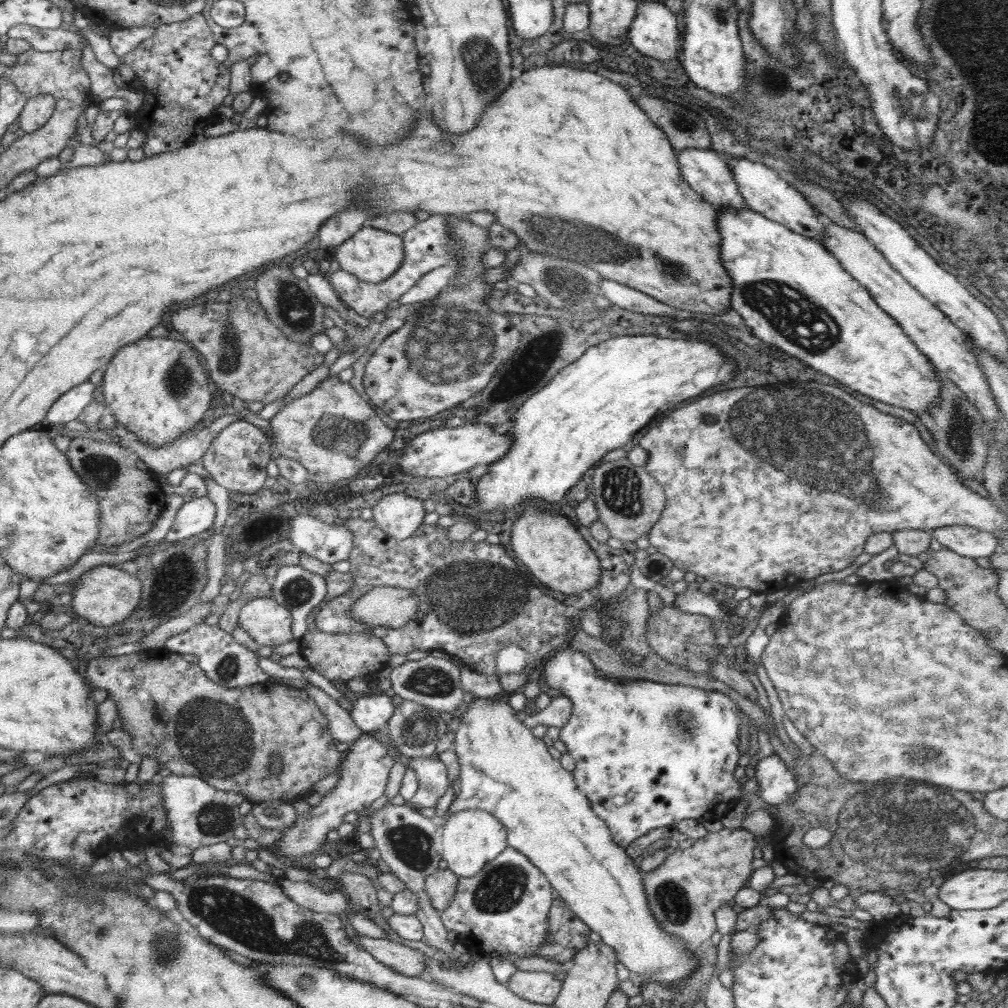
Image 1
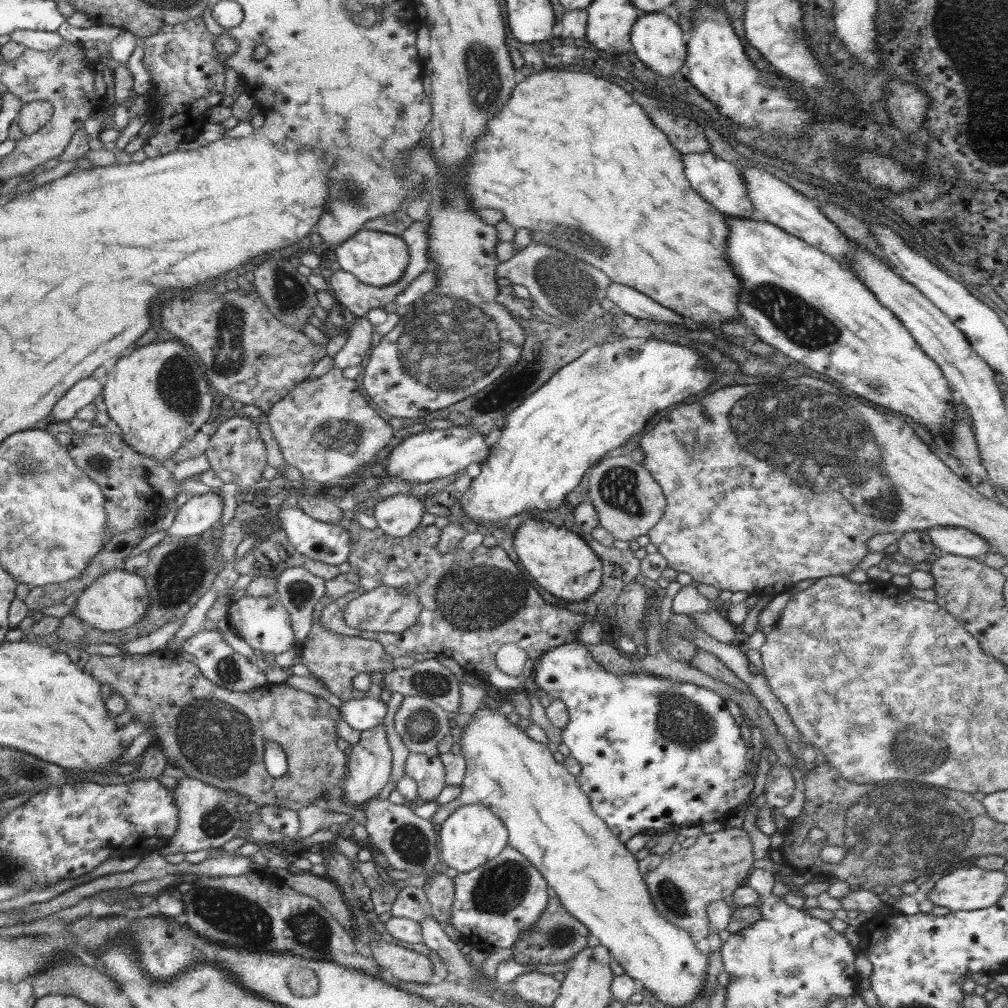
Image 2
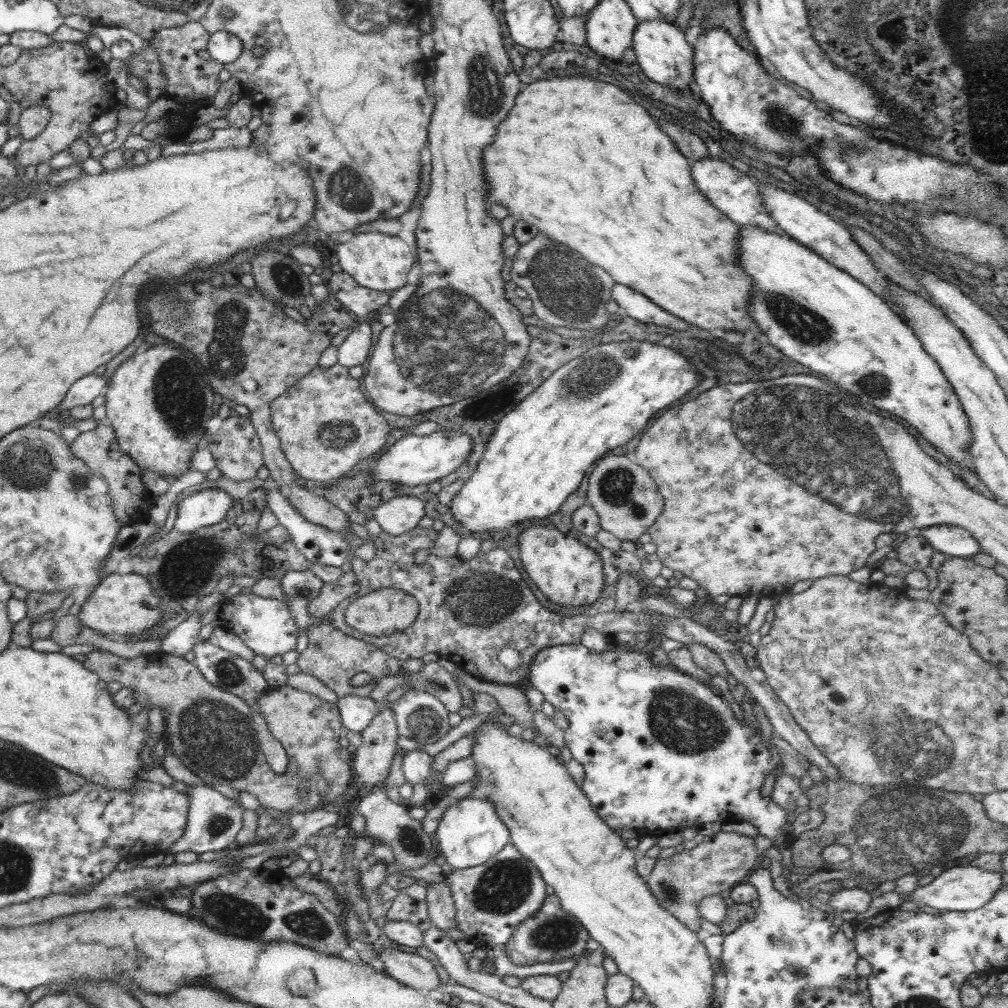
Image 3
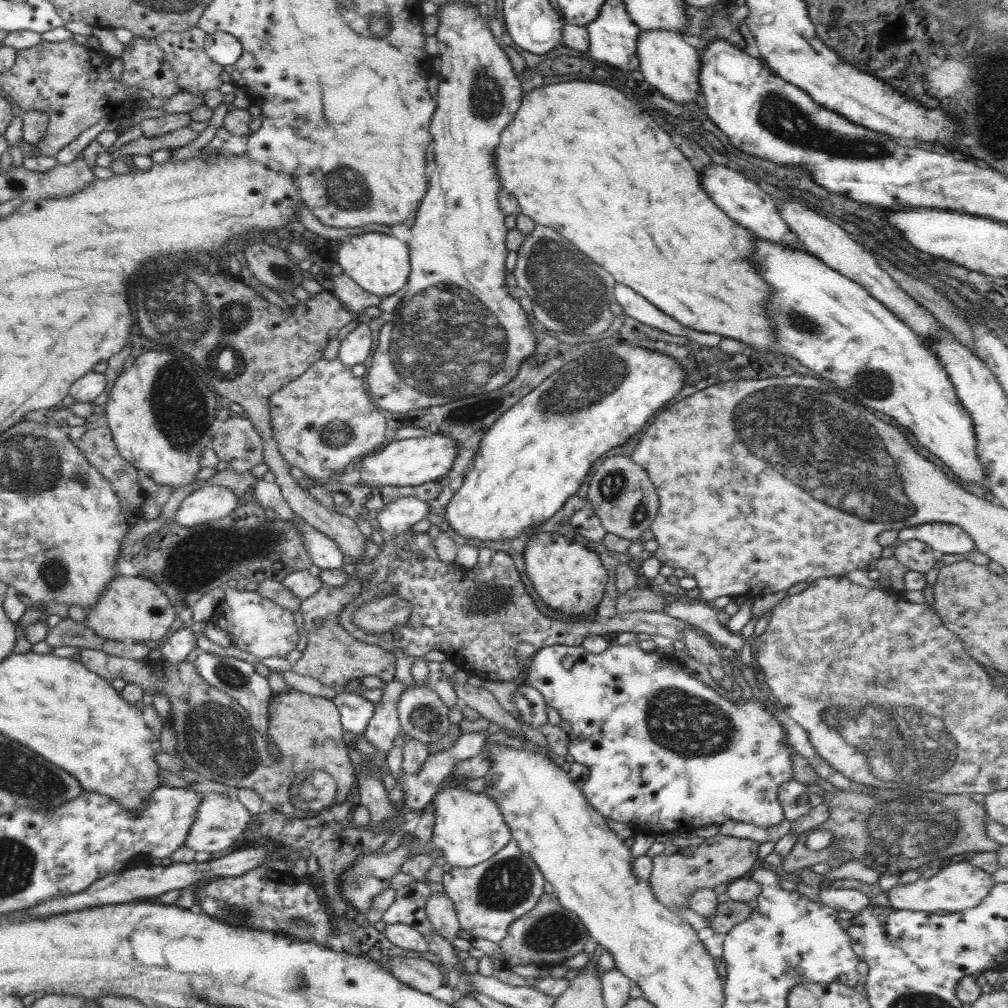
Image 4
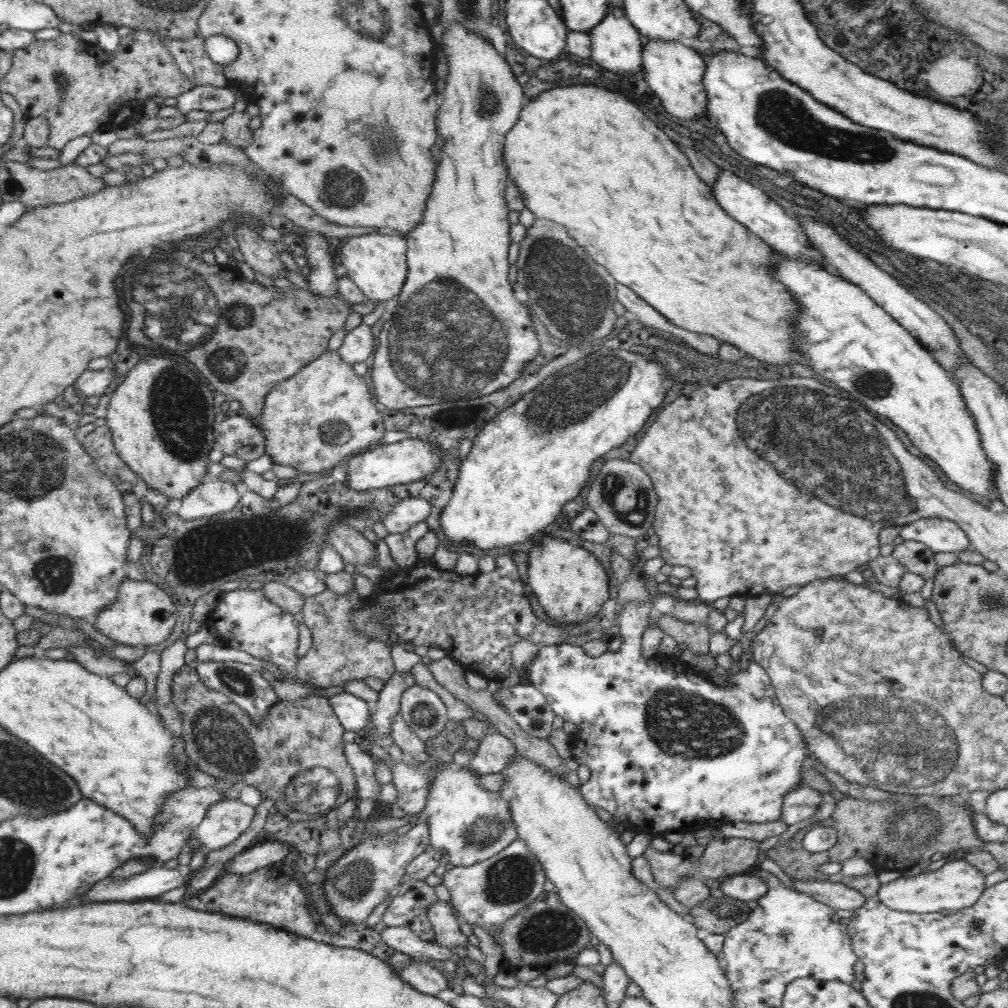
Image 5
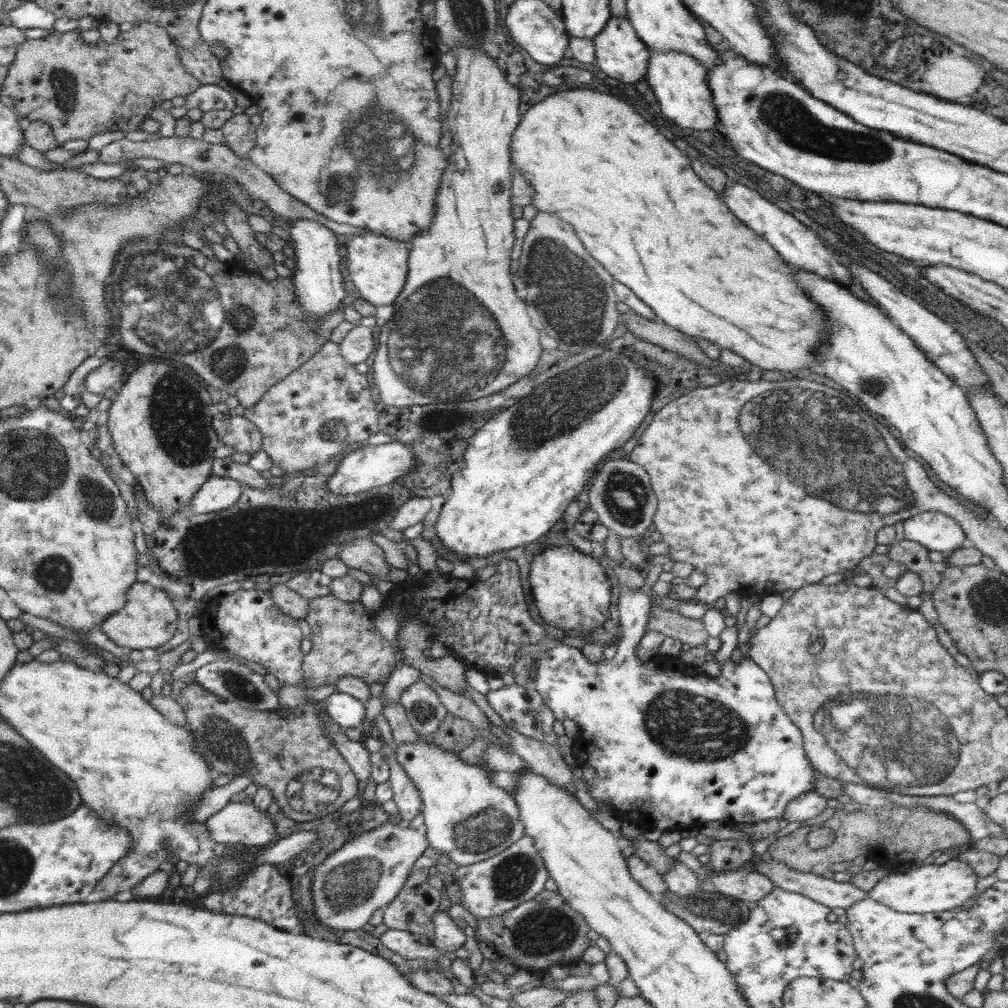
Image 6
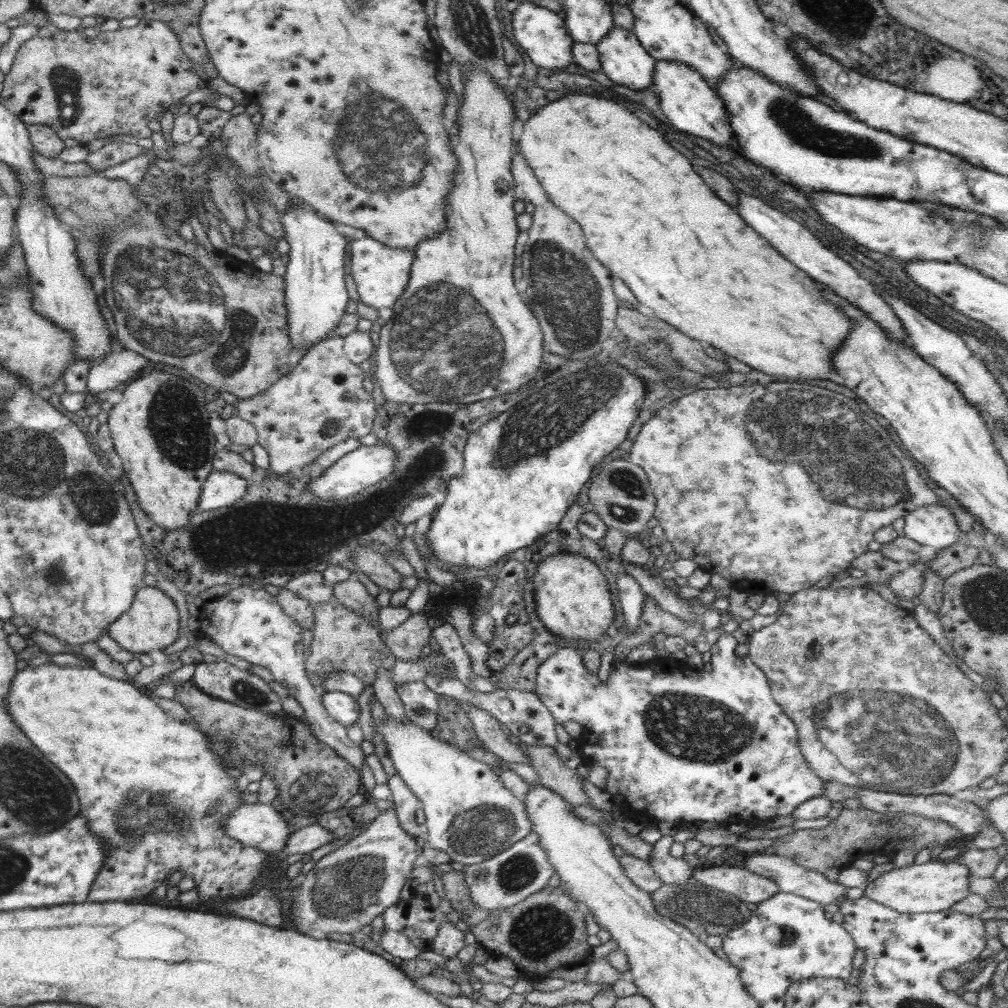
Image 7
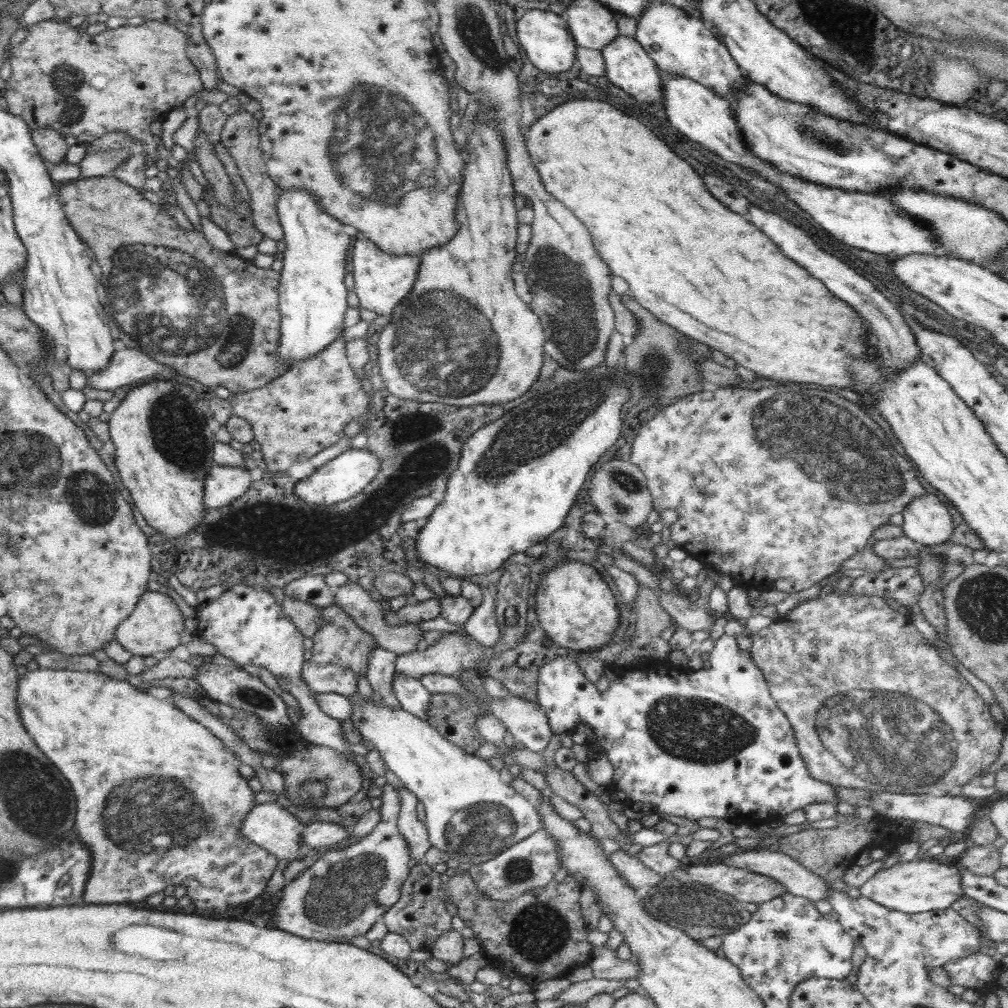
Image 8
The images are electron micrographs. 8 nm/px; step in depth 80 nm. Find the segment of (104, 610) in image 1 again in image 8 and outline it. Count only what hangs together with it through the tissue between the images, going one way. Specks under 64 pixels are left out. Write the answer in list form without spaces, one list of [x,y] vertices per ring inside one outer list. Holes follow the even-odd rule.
[[[146,591],[136,603],[136,608],[117,627],[115,640],[128,652],[138,656],[152,656],[154,652],[172,650],[180,645],[184,631],[184,617],[174,600],[161,591]]]

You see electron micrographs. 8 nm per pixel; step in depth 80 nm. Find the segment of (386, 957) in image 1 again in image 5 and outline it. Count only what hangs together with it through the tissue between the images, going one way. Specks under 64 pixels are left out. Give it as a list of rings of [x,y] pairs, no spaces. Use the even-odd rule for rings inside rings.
[[[413,960],[408,965],[404,965],[397,975],[400,975],[404,982],[412,985],[412,988],[418,992],[427,995],[436,996],[440,990],[450,987],[448,980],[444,977],[444,972],[437,970],[435,965],[430,962]]]

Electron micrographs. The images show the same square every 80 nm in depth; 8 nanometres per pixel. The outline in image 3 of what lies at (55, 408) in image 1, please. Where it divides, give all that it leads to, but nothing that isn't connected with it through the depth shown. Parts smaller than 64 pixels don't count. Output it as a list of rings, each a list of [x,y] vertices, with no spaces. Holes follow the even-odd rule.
[[[94,373],[79,378],[70,386],[57,411],[72,410],[76,406],[90,404],[107,386],[103,377]]]

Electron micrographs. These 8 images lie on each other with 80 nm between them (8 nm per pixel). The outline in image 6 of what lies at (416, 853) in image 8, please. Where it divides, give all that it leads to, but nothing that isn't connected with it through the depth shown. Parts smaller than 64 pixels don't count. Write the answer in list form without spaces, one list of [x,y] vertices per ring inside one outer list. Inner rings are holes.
[[[383,756],[389,767],[388,784],[392,787],[392,800],[398,808],[397,815],[402,824],[408,823],[422,810],[422,799],[402,765],[392,757]]]

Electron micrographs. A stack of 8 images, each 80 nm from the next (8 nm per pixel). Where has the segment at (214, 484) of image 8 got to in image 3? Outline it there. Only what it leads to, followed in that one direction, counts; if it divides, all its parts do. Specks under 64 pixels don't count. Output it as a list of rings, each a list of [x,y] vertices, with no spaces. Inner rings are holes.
[[[206,489],[180,501],[174,529],[194,532],[196,528],[218,524],[232,512],[233,497],[221,489]]]

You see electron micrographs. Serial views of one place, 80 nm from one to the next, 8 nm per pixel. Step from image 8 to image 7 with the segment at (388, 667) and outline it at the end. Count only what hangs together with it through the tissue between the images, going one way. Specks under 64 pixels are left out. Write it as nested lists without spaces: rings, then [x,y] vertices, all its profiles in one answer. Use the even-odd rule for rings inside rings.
[[[380,667],[371,685],[374,688],[375,698],[384,707],[386,717],[403,723],[407,716],[405,715],[404,705],[394,688],[391,670]]]

